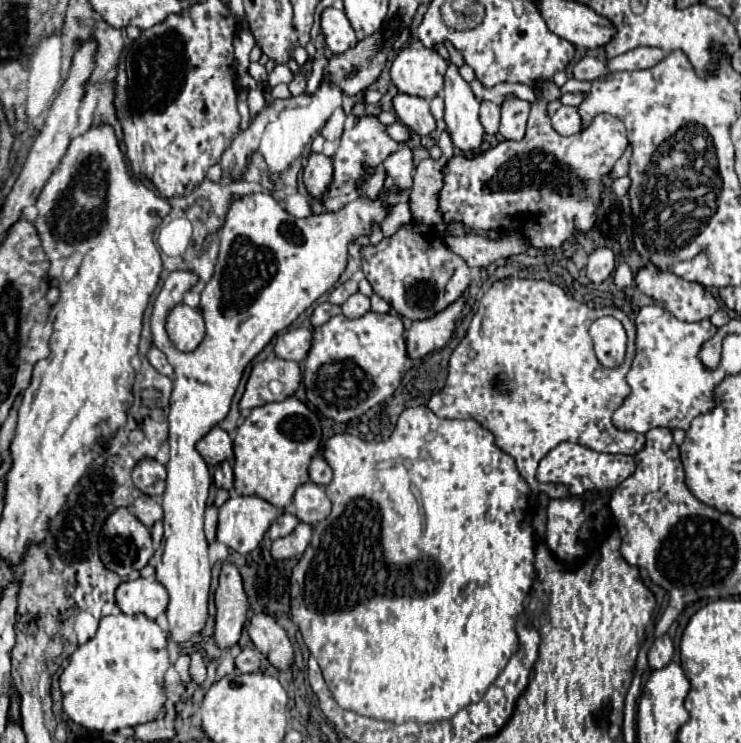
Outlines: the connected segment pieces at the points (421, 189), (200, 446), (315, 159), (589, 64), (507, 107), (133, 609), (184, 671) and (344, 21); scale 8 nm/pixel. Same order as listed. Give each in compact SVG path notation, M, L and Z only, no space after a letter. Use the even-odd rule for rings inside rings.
M443 131L437 143L443 151L441 159L425 159L415 169L415 183L411 191L411 215L413 219L437 225L443 221L439 211L439 193L443 189L443 169L453 157L453 143L449 139L449 133Z
M213 427L213 429L197 443L197 451L199 451L201 457L205 459L205 463L211 465L211 467L221 465L221 461L233 461L233 459L235 459L233 441L231 441L231 437L229 437L221 427Z
M311 153L309 161L303 169L303 183L307 193L317 201L323 203L327 193L325 189L329 189L333 181L333 163L329 157L319 155L319 153Z
M583 57L573 67L573 77L579 81L597 81L601 77L607 77L607 73L609 73L607 65L597 57Z
M509 99L501 105L499 133L509 141L521 141L525 137L525 125L529 117L529 103L521 99Z
M139 577L135 581L121 583L115 599L125 615L143 613L149 619L157 619L157 615L165 613L169 603L167 589L155 577Z
M181 653L179 657L177 657L177 661L175 661L175 669L177 669L177 673L181 675L181 679L185 681L185 679L189 679L189 663L191 663L191 657L187 655L187 653Z
M333 7L325 9L325 13L321 15L321 27L323 27L327 47L333 55L345 53L347 49L351 49L359 41L349 19L339 9L333 9Z

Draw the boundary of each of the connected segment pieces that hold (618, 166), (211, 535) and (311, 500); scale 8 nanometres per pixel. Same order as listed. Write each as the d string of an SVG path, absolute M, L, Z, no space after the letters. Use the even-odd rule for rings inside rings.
M631 147L627 149L627 153L613 165L613 169L611 169L611 173L609 173L609 177L611 179L619 179L619 177L623 177L623 175L627 175L627 161L629 161L629 153L631 153Z
M207 507L205 511L205 535L207 543L215 543L215 533L217 533L217 507Z
M311 481L301 485L295 491L293 505L295 505L295 515L299 517L299 521L309 523L309 525L323 521L331 509L331 501L327 499L323 487L319 487Z

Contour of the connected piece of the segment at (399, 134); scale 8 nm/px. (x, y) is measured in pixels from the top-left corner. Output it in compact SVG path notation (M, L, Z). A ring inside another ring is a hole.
M395 121L395 123L387 125L387 127L385 127L385 131L387 131L387 133L389 133L389 137L391 137L391 139L395 139L397 143L403 143L403 141L407 141L407 139L409 139L409 129L407 129L405 125L401 125L399 121Z

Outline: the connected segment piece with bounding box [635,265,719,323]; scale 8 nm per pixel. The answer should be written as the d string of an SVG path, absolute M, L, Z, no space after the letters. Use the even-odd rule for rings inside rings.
M653 265L641 269L641 271L637 273L637 277L635 277L635 283L637 283L637 287L639 287L645 295L649 295L649 297L653 297L655 301L663 303L669 313L673 313L679 321L685 321L685 323L709 319L709 317L717 311L717 307L719 307L719 305L717 305L717 299L715 299L709 291L705 291L703 285L685 281L685 279L673 275L673 273L659 271L659 269L653 267Z

